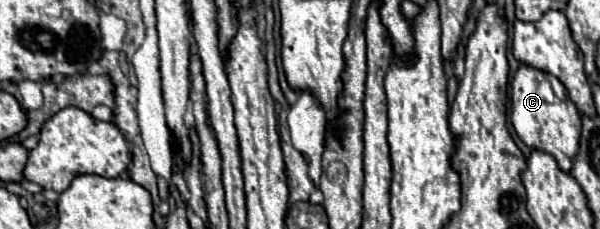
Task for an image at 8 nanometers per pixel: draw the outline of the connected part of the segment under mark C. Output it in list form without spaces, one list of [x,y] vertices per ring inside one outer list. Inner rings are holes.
[[[521,63],[511,81],[511,123],[527,147],[551,153],[559,167],[569,173],[581,135],[581,115],[575,103],[569,101],[567,89],[557,77]]]

